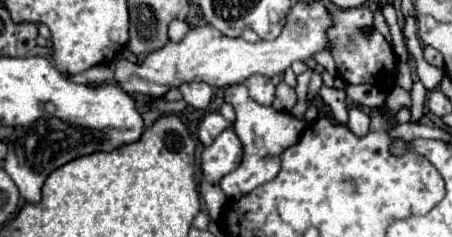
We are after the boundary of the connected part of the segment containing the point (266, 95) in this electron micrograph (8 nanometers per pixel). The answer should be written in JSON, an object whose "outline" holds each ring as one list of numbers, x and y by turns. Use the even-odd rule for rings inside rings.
{"outline":[[251,76,245,84,249,88,249,96,255,102,265,104,265,106,269,106,273,102,273,98,275,98,275,86,273,86,273,82,267,76]]}

